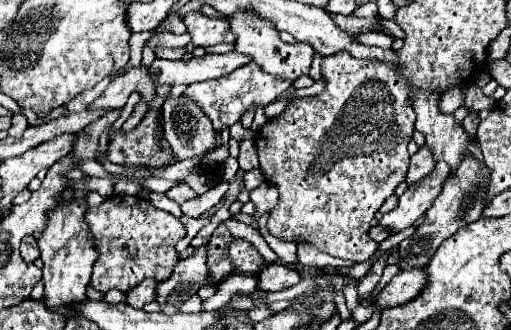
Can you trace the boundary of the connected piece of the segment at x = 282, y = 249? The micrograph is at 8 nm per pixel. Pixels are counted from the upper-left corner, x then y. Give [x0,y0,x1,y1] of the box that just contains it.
[258,213,297,264]

